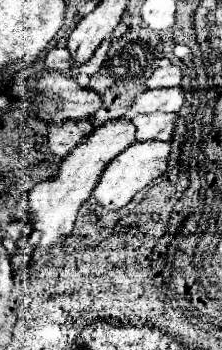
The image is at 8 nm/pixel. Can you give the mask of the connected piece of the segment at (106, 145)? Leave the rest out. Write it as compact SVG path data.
M119 117L113 121L107 121L99 129L95 129L87 139L83 139L71 155L67 155L61 165L59 165L59 175L41 181L39 185L33 187L29 195L29 205L31 205L31 227L39 231L39 241L31 249L31 261L37 261L41 255L49 251L49 247L57 241L61 241L61 235L69 235L73 229L73 223L77 219L79 207L91 197L93 189L99 183L99 177L103 169L129 145L135 143L135 127L131 119Z

